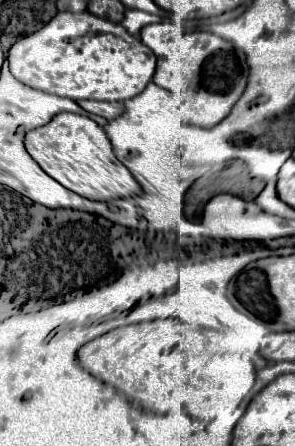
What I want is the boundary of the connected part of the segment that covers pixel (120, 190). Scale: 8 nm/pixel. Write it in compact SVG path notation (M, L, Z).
M60 112L46 126L30 130L24 144L28 154L48 176L88 200L112 200L142 194L136 178L116 158L106 132L88 116Z

